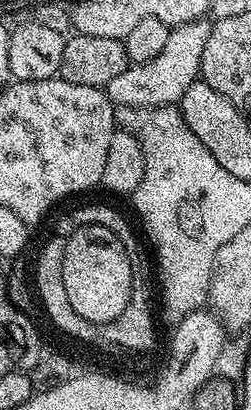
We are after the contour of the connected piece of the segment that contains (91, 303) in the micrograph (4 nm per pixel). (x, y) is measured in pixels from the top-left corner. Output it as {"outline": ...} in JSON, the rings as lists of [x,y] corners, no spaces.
{"outline":[[[79,224],[73,230],[63,244],[64,284],[73,311],[97,324],[116,321],[131,300],[132,272],[126,248],[107,227]]]}

